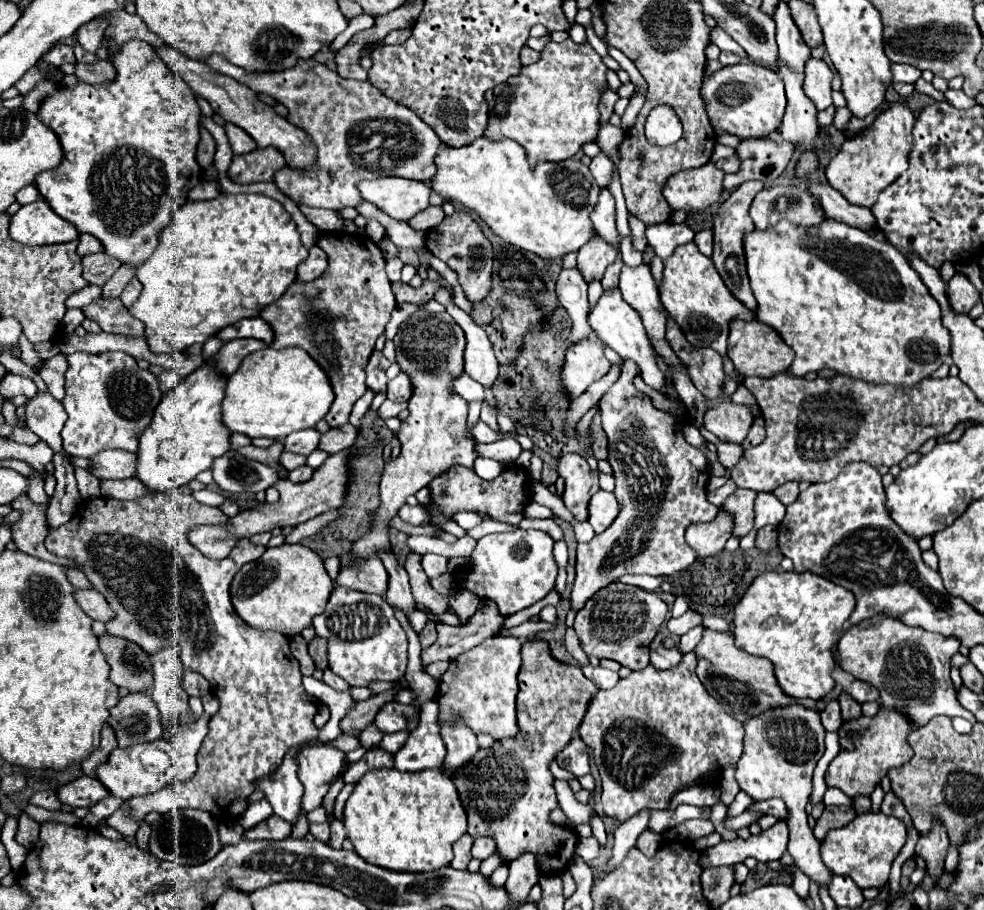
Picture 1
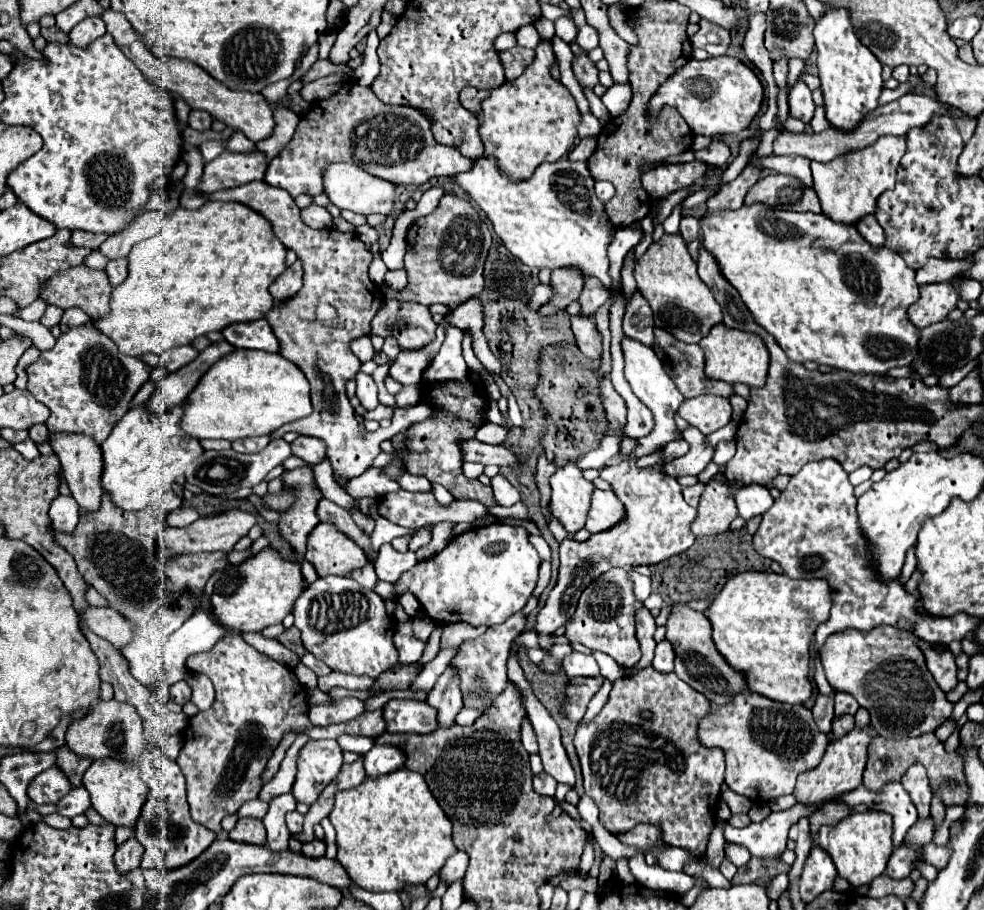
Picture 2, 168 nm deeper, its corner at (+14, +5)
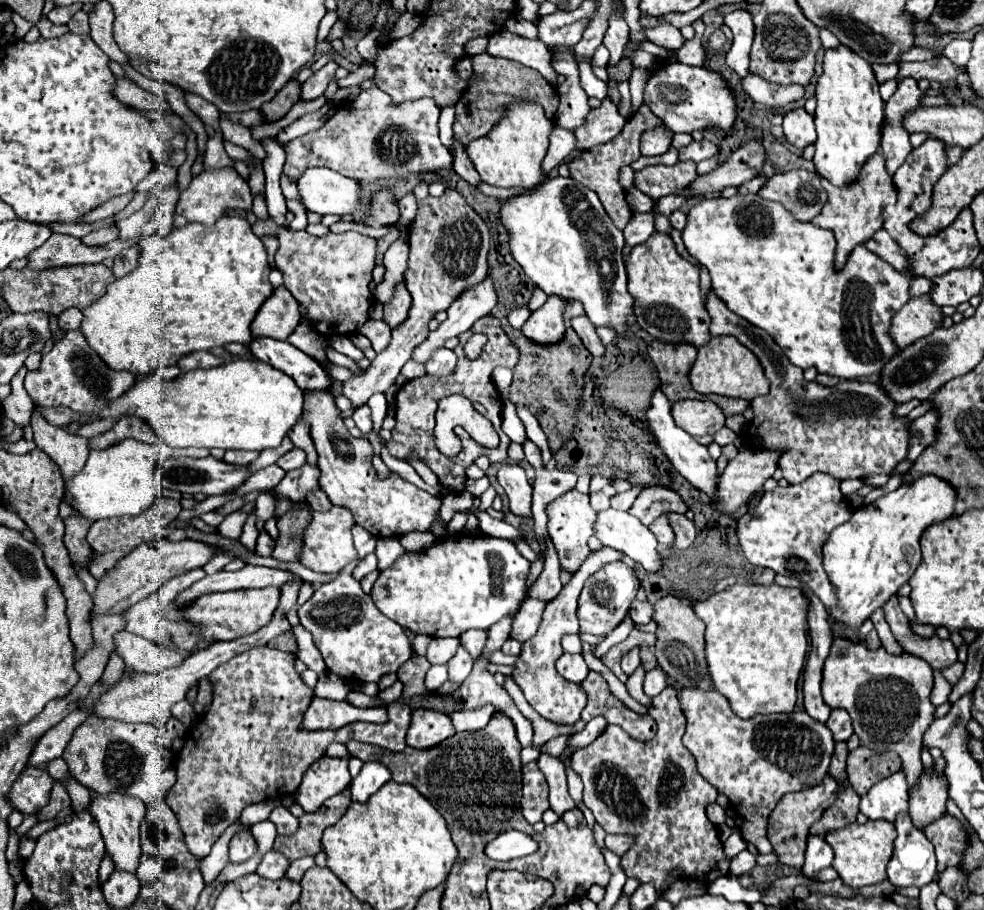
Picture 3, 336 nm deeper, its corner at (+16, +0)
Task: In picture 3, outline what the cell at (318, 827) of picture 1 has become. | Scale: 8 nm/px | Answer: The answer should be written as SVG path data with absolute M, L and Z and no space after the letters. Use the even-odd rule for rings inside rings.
M276 807L270 813L270 821L276 825L280 835L290 835L298 829L298 819L286 807Z

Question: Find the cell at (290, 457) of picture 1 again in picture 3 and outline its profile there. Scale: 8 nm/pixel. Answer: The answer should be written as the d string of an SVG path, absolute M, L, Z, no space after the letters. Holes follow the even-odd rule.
M260 493L260 497L256 499L256 509L254 509L258 533L264 531L264 523L272 517L272 511L274 511L274 499L268 493Z

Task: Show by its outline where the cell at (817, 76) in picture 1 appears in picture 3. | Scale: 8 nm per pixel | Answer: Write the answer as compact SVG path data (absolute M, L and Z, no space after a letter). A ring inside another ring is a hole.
M792 109L784 115L784 137L788 143L792 143L798 149L806 149L816 141L816 129L814 129L814 119L802 109Z

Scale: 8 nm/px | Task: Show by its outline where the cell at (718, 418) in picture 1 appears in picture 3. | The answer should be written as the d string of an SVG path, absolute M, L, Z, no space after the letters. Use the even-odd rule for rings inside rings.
M684 399L672 403L672 417L678 427L686 433L698 435L714 435L718 429L724 427L724 413L722 409L710 399Z

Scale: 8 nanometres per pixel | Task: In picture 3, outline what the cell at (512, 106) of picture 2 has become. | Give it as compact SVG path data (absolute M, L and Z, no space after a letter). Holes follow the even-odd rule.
M516 101L508 105L506 117L492 127L484 137L470 141L466 147L472 165L480 173L482 181L494 187L534 187L540 183L540 165L548 153L548 137L552 133L554 121L544 115L540 105L526 101Z

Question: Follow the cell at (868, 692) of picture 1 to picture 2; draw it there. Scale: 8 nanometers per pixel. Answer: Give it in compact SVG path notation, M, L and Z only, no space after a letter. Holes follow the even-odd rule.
M836 692L834 694L834 710L836 714L856 714L858 702L848 692Z

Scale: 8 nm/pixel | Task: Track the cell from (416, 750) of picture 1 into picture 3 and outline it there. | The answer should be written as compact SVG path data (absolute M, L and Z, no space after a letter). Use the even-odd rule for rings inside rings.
M364 763L356 779L352 779L350 795L356 803L366 803L372 793L376 793L384 783L390 781L390 771L382 763Z

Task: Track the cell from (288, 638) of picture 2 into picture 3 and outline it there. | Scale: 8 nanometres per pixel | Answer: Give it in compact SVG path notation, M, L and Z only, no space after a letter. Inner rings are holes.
M288 631L288 633L282 633L280 637L272 639L268 643L268 647L272 649L280 649L280 651L288 651L288 653L296 653L296 641L294 641L294 635Z

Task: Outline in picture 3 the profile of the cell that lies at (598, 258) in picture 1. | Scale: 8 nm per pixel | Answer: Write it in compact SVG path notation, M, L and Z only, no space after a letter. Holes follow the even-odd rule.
M548 297L548 301L530 315L530 319L524 323L522 333L536 345L552 345L560 343L564 339L566 327L562 321L562 311L566 303L560 297Z

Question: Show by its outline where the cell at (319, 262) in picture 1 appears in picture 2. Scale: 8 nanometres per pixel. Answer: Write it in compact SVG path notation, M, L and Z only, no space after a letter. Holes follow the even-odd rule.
M296 260L292 266L288 266L278 280L270 286L270 292L274 296L274 304L280 300L286 300L288 296L294 296L302 288L302 262Z

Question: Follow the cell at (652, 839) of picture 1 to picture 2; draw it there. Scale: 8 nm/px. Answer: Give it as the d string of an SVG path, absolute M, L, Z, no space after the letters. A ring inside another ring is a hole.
M640 852L634 854L628 864L630 864L630 872L634 874L634 878L640 880L640 884L646 888L658 888L658 890L666 890L666 892L684 894L686 890L690 890L694 886L694 878L684 872L668 872L662 868L648 866L644 860L644 854L640 854Z

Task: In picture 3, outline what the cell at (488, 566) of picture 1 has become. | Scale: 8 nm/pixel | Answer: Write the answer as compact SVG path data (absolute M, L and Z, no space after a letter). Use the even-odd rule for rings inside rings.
M464 533L446 535L432 547L418 553L404 553L388 569L380 571L370 597L380 613L396 621L402 629L428 637L460 637L468 629L488 629L506 615L516 613L526 591L528 561L518 553L512 541L496 537L472 537Z

